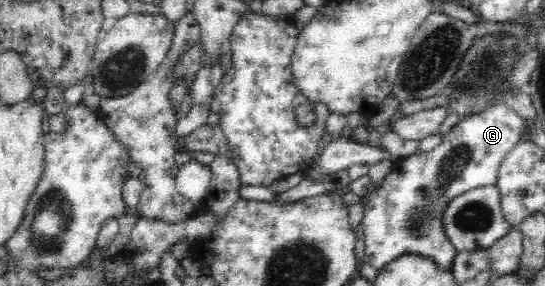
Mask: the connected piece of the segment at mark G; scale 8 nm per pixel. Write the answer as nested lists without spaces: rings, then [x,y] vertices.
[[[498,101],[480,113],[459,118],[455,126],[440,136],[439,146],[435,146],[431,152],[416,151],[401,160],[393,161],[392,171],[385,177],[379,189],[369,194],[369,199],[364,204],[362,221],[365,256],[362,263],[369,263],[377,270],[382,270],[399,256],[409,252],[433,258],[439,267],[450,270],[456,251],[443,231],[441,216],[455,196],[473,188],[495,185],[502,160],[507,156],[507,152],[519,144],[521,132],[524,130],[523,122],[509,103]]]

